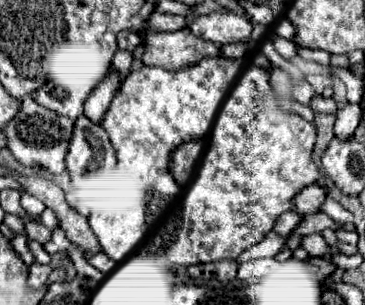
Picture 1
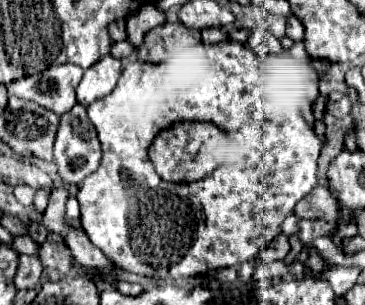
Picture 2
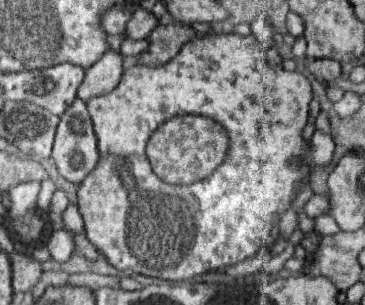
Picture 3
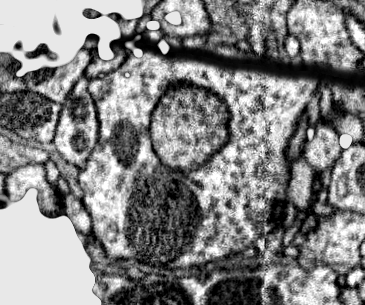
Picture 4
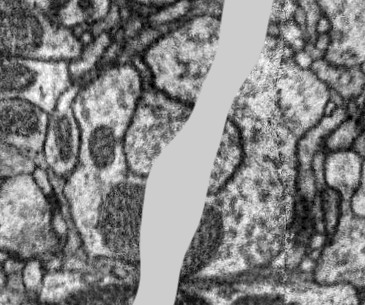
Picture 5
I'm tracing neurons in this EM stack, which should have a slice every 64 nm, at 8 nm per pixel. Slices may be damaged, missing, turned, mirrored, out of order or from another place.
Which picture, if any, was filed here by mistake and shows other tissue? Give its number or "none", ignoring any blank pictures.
none

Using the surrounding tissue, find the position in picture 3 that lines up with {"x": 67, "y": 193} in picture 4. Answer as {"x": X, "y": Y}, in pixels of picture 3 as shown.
{"x": 65, "y": 208}

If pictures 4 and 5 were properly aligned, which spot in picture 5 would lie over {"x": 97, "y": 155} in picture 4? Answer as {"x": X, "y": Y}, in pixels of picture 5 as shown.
{"x": 79, "y": 167}

